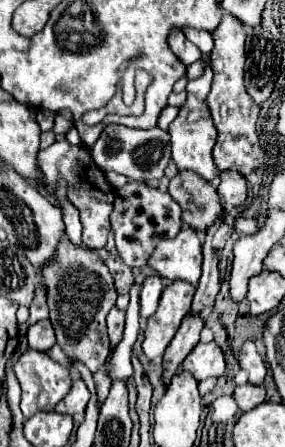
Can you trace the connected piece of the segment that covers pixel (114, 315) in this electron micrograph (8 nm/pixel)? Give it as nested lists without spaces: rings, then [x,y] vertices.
[[[114,306],[108,314],[108,334],[110,334],[110,342],[112,346],[116,346],[122,340],[124,334],[124,316],[126,310],[120,310],[118,306]]]

